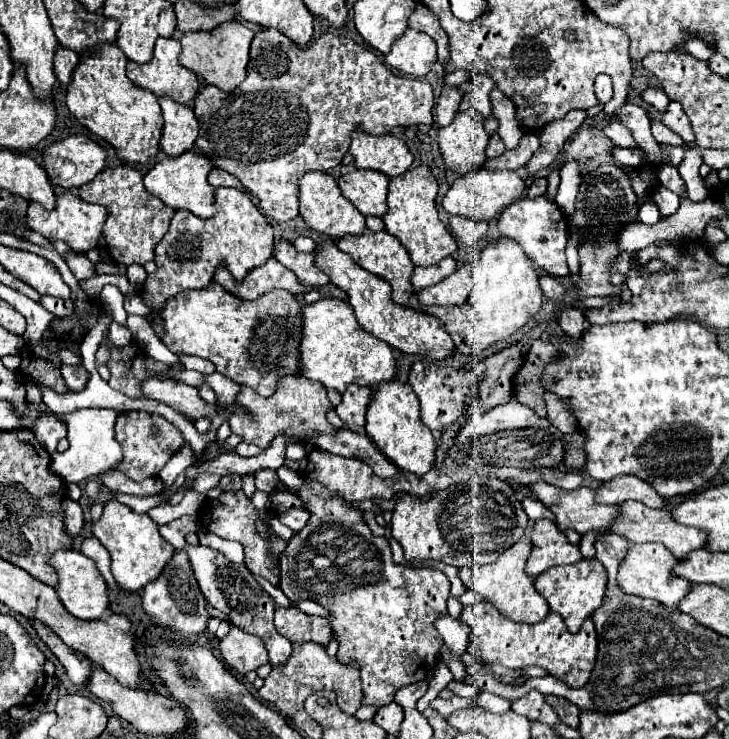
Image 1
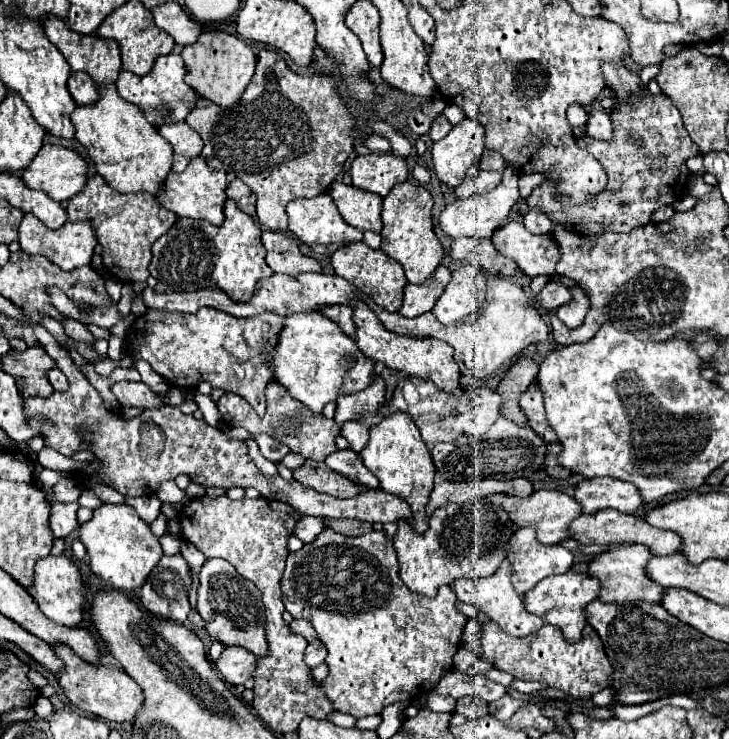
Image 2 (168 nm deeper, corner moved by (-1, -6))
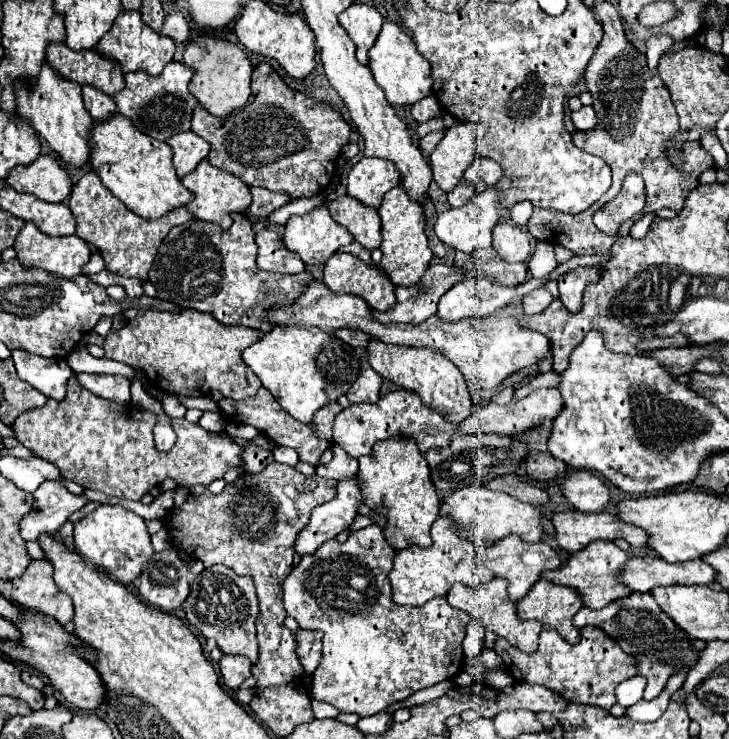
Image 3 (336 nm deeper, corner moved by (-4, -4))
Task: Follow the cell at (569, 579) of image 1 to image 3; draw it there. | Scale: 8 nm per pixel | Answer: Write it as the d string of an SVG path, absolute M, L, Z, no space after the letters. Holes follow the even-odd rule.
M540 579L516 607L520 619L536 619L542 625L554 627L568 643L580 641L580 629L572 623L572 617L582 607L582 597L576 589Z

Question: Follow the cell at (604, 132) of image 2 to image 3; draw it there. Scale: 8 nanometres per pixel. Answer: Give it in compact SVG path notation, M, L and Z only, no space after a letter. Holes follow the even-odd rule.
M580 107L578 111L572 113L572 123L576 129L594 129L596 127L596 113L592 107Z

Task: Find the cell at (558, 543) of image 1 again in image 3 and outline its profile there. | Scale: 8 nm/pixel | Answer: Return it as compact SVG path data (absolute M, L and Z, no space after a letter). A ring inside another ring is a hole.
M512 535L496 541L492 547L486 549L486 553L480 553L476 557L476 561L482 563L484 567L488 567L496 577L504 577L508 581L508 595L512 601L520 601L530 591L530 587L542 579L544 571L552 571L562 565L558 551L552 549L548 543L532 545L532 543L520 541L520 537L512 537Z

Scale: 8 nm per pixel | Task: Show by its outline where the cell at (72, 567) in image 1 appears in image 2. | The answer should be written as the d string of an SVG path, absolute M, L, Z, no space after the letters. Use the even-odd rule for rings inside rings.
M59 555L59 557L45 557L35 563L35 573L33 573L33 583L27 589L37 607L55 623L67 625L67 627L77 627L81 625L83 617L83 605L85 605L85 587L79 579L79 569L71 563L71 559Z

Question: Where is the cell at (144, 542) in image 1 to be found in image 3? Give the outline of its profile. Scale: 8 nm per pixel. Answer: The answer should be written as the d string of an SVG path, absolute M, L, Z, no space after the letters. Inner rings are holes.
M100 505L94 513L74 523L74 543L84 561L92 563L90 567L104 571L112 579L126 585L140 577L144 565L154 553L146 521L120 505Z

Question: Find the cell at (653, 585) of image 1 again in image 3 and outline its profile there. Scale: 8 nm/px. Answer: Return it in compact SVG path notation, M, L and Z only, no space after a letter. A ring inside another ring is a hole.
M592 541L586 549L582 549L578 553L572 553L570 559L560 569L544 573L544 579L552 581L552 583L558 583L558 585L574 587L582 595L586 607L602 609L608 603L616 601L616 599L622 599L622 597L628 597L632 593L630 589L626 589L624 583L618 581L620 569L624 567L624 563L628 559L630 559L630 555L624 549L620 549L616 543L612 543L612 541Z

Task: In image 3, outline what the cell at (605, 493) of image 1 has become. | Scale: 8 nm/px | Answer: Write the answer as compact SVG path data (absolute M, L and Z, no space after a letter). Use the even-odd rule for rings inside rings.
M588 471L572 473L560 489L578 511L604 511L610 503L608 485Z

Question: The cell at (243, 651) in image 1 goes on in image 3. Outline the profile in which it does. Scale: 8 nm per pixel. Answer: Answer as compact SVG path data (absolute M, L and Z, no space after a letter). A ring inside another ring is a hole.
M224 655L224 657L220 659L220 673L222 673L222 677L224 677L226 687L238 689L240 683L252 675L252 673L250 673L250 667L252 667L252 663L248 661L248 657Z

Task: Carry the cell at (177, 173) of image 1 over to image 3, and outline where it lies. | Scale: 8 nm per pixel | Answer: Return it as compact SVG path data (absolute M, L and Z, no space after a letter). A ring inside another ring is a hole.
M208 159L200 161L198 167L182 179L182 183L186 185L186 189L190 189L194 193L194 199L186 205L188 211L192 215L196 215L196 219L218 223L222 229L228 229L232 225L232 219L230 219L232 211L244 213L246 207L248 207L248 203L252 201L248 187L238 177L230 175L228 171L220 171L218 167L210 165Z

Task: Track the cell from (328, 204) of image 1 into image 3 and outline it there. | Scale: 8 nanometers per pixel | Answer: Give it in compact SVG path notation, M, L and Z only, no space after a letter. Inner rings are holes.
M330 191L324 193L324 203L314 207L310 213L292 215L286 223L286 229L284 229L284 243L288 245L290 251L296 251L306 265L326 263L328 257L332 253L336 253L340 247L354 243L354 237L342 225L336 225L336 221L332 221L332 217L328 213L328 207L326 207L328 205L328 199L326 199L328 195L330 195Z

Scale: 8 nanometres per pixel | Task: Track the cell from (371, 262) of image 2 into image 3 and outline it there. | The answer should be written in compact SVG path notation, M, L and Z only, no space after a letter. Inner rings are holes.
M334 253L326 263L324 263L324 279L322 279L332 291L336 293L354 293L366 299L366 303L376 309L376 311L388 311L396 305L396 295L394 295L394 283L390 277L386 277L384 269L378 265L366 265L362 259L350 255L350 253Z

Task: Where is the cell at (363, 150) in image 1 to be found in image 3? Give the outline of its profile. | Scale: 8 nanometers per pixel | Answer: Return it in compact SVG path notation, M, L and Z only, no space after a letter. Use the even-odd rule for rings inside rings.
M362 157L348 175L348 195L356 197L364 205L378 207L384 193L402 183L400 171L394 169L392 161Z

